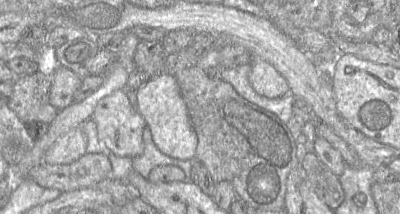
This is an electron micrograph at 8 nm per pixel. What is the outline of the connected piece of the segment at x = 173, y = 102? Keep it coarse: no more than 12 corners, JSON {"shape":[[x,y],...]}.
{"shape":[[175,76],[137,90],[157,148],[194,159],[198,139]]}

